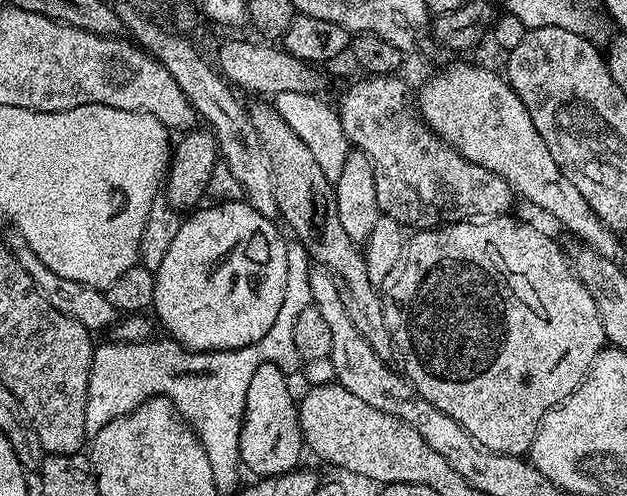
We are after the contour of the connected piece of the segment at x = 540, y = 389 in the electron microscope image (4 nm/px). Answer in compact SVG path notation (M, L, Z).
M504 215L490 219L456 221L454 225L440 225L437 229L421 229L410 234L398 270L399 282L388 293L382 294L385 327L391 336L394 352L403 360L402 372L416 391L429 403L433 403L449 419L453 419L476 444L494 453L507 453L511 457L526 454L530 450L537 427L550 409L554 409L583 381L583 376L596 354L605 347L601 319L597 315L597 303L585 291L574 275L565 253L555 241L550 241L539 229L514 221L514 216Z

